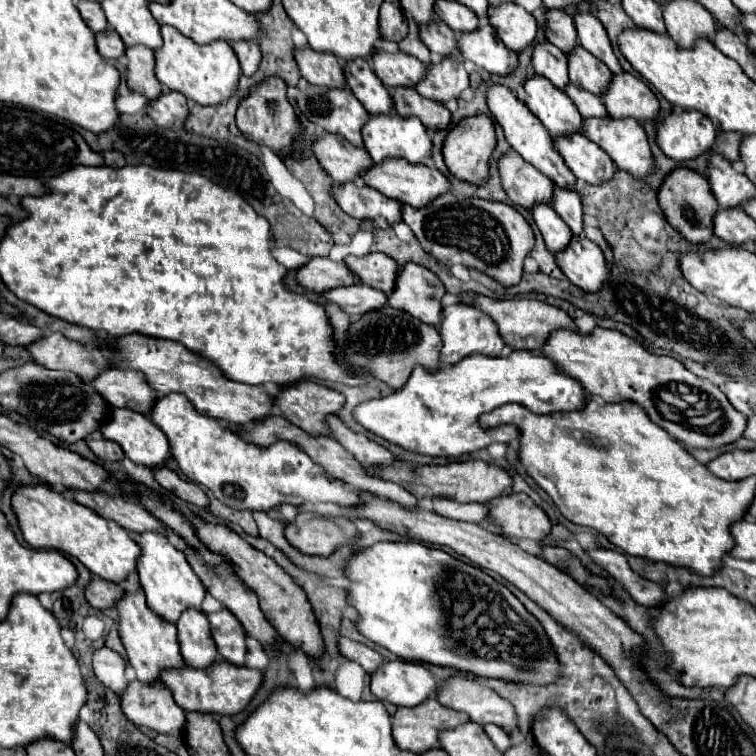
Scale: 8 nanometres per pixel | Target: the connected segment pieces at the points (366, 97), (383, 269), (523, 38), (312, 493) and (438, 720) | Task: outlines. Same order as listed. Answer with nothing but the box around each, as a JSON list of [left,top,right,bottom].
[[343,60,393,116],[345,252,399,294],[489,4,537,50],[151,394,359,510],[393,700,471,754]]

